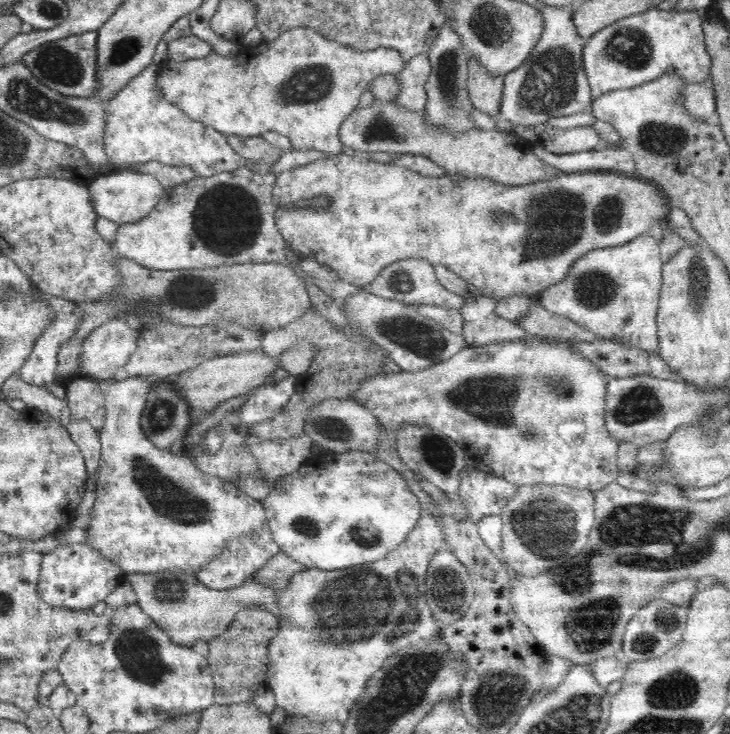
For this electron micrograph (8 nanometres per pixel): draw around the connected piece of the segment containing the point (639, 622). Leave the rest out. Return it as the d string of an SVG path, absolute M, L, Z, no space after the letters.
M654 599L638 610L626 627L621 654L628 661L643 661L661 657L682 640L686 626L688 607Z

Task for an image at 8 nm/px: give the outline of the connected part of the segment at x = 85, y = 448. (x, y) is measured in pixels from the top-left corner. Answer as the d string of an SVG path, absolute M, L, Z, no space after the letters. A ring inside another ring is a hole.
M70 420L66 426L72 440L79 446L85 460L88 478L99 470L101 459L101 442L99 432L87 421Z

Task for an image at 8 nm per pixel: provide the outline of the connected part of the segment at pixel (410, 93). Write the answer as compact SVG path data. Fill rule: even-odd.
M428 53L413 56L395 75L400 83L399 93L393 102L410 112L423 110L427 101L425 84L431 73Z

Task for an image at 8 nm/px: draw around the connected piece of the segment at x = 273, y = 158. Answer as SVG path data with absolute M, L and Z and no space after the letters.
M227 136L229 146L246 160L248 169L259 174L267 174L283 154L276 145L268 143L261 136Z

